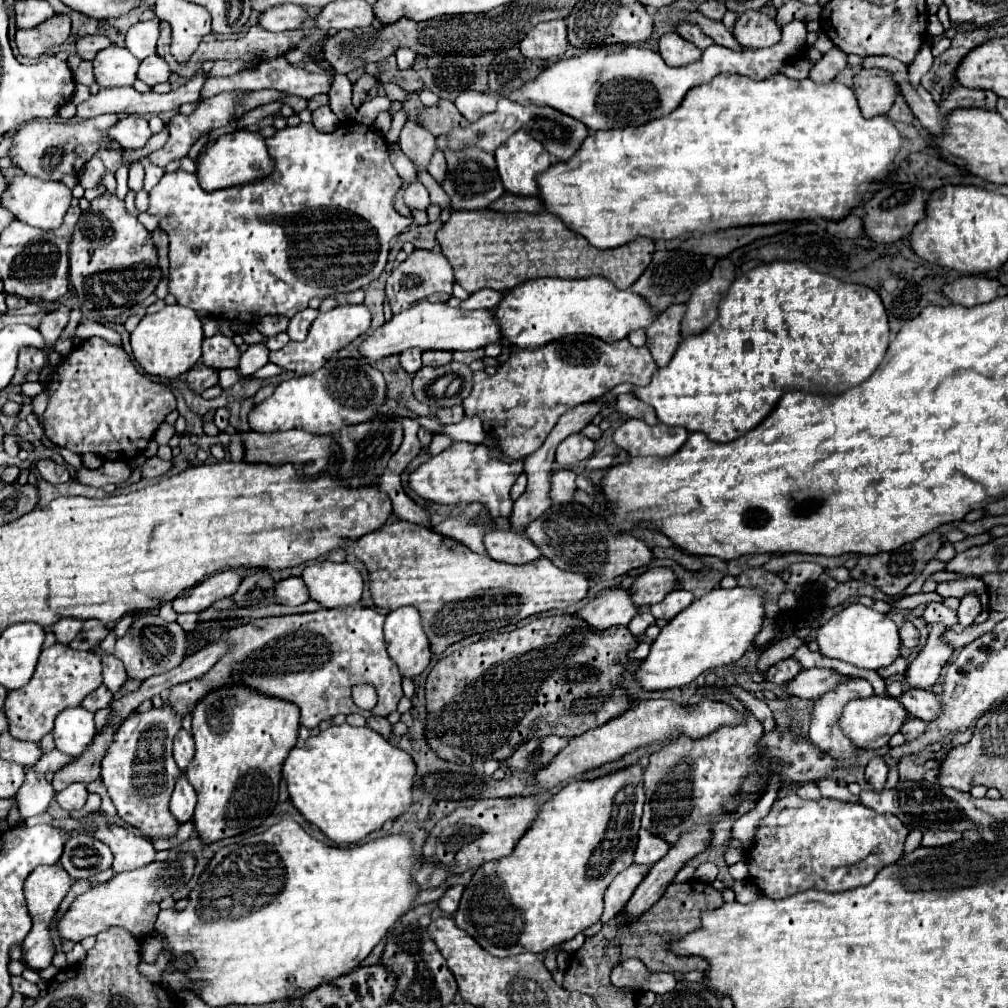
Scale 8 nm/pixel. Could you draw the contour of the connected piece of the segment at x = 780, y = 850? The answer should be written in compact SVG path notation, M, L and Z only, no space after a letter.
M793 792L785 798L777 798L769 814L757 824L753 846L745 858L749 866L749 882L753 882L763 892L763 896L769 898L793 896L809 888L823 892L843 892L849 888L865 886L875 878L877 870L901 858L907 834L909 830L891 814L877 814L863 804L845 804L829 798L819 802L803 800Z

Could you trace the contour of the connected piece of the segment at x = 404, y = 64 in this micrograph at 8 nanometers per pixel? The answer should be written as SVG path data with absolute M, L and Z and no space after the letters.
M399 48L395 56L397 56L397 66L399 68L409 68L415 60L415 52L409 50L409 48Z

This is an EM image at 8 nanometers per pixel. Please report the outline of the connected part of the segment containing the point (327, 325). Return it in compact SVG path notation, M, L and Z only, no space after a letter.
M341 304L333 310L319 314L319 318L311 324L309 336L305 342L289 342L285 348L271 352L269 360L285 370L291 370L295 374L313 374L319 370L337 350L351 344L355 338L359 338L371 324L371 312L365 304Z

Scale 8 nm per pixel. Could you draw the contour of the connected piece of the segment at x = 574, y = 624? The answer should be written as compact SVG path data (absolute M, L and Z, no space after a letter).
M577 616L535 618L513 632L497 632L475 644L463 646L447 658L441 658L427 676L427 722L423 728L427 744L447 762L501 762L531 738L543 738L549 734L573 738L591 728L603 726L631 708L631 700L625 696L621 680L629 660L627 652L635 646L637 638L627 626L593 630Z

